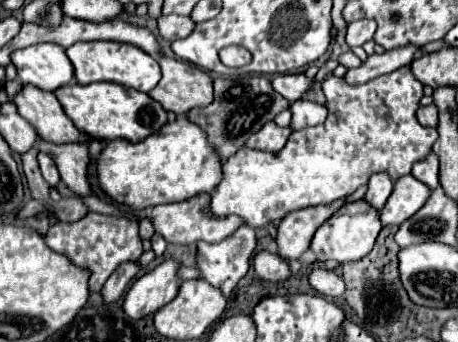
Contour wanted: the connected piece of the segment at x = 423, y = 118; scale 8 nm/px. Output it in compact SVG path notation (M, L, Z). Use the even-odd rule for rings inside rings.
M420 106L416 112L416 118L422 126L436 126L438 124L438 108L432 106Z

